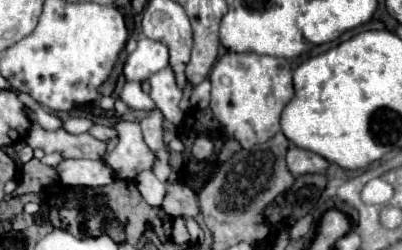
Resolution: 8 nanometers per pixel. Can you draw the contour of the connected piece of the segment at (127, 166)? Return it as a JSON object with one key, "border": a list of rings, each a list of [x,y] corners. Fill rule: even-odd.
{"border":[[[117,121],[119,146],[106,158],[119,179],[131,181],[137,173],[153,168],[153,153],[146,145],[140,125],[131,121]]]}

